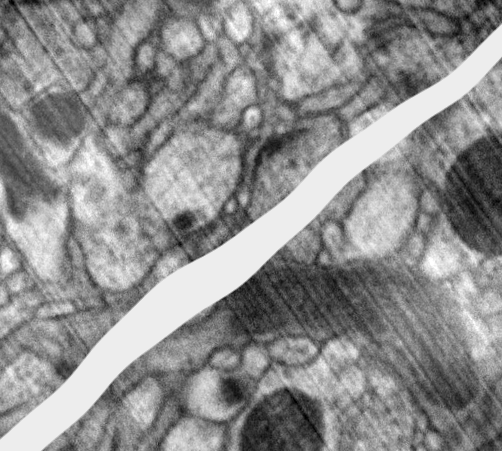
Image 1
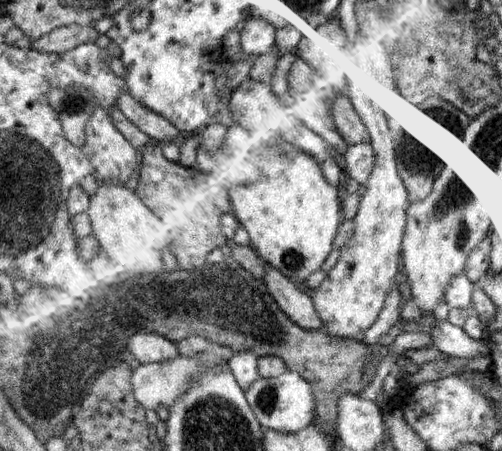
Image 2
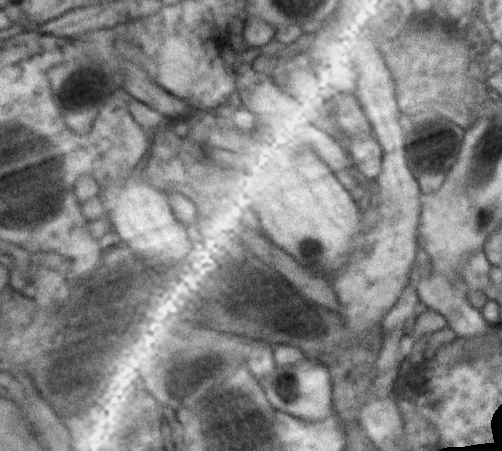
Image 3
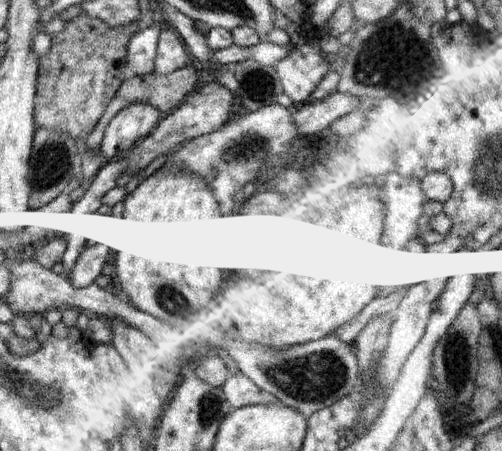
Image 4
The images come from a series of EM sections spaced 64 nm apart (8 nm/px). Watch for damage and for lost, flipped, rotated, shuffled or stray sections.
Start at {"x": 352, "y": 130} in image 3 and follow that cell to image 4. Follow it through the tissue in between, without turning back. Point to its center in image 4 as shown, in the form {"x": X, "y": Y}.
{"x": 166, "y": 91}

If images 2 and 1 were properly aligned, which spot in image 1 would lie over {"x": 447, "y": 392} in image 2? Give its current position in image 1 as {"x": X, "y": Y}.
{"x": 26, "y": 362}

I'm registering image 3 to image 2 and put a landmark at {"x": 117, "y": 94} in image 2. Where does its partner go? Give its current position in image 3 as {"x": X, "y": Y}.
{"x": 126, "y": 77}

